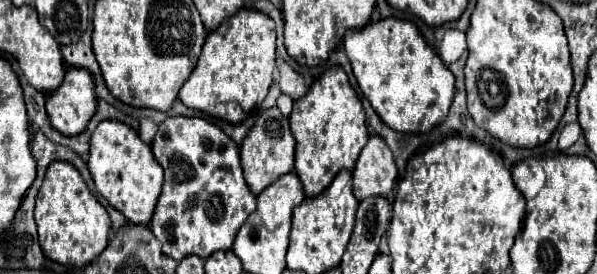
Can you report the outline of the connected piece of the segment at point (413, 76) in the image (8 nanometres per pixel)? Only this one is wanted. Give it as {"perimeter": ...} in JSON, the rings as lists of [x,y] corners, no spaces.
{"perimeter":[[[383,18],[359,30],[347,30],[343,42],[363,96],[389,128],[417,134],[429,132],[445,120],[455,94],[455,76],[423,40],[415,24]]]}

